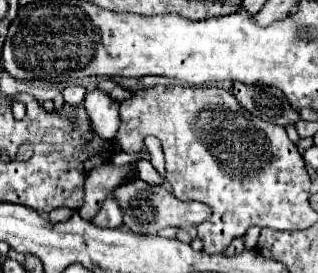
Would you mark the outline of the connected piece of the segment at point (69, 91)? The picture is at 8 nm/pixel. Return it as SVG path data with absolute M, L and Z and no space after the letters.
M69 86L69 88L65 88L65 90L63 90L63 98L65 98L65 102L67 102L67 104L77 106L77 104L81 104L81 102L83 102L85 92L87 92L87 90L85 90L83 86Z

